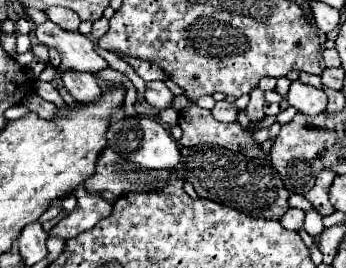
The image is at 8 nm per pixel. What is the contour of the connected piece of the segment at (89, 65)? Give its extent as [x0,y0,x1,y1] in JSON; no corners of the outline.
[36,21,108,81]

